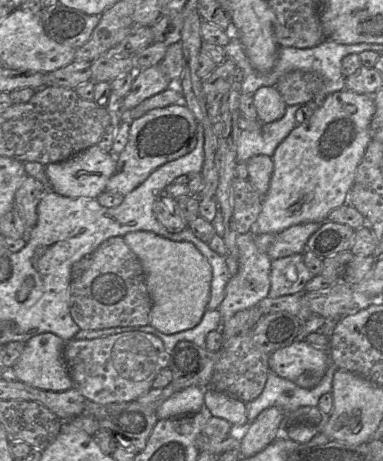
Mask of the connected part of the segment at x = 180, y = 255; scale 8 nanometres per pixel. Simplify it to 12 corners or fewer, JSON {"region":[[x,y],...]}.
{"region":[[123,236],[151,297],[149,325],[171,335],[207,310],[212,267],[188,241]]}

